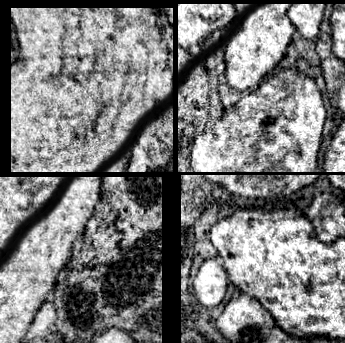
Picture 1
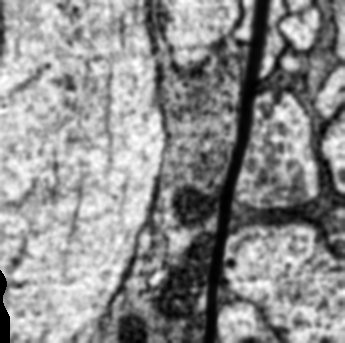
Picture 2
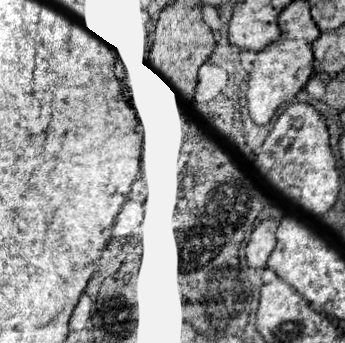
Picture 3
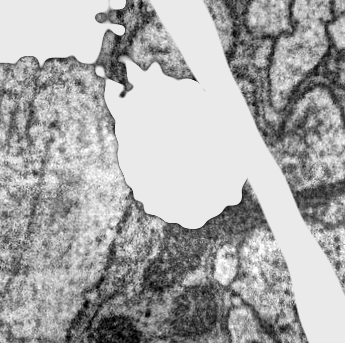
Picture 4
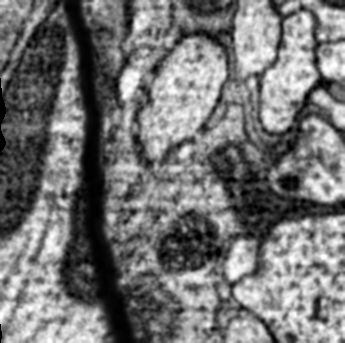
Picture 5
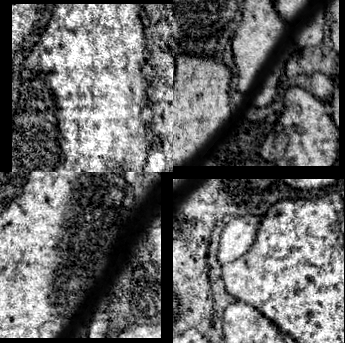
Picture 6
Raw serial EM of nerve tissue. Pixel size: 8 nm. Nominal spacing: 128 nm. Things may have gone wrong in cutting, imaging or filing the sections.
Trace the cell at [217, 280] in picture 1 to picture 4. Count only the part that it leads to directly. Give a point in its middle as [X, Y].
[225, 269]

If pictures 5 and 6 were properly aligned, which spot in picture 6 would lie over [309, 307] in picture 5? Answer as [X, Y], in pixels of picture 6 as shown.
[302, 290]

